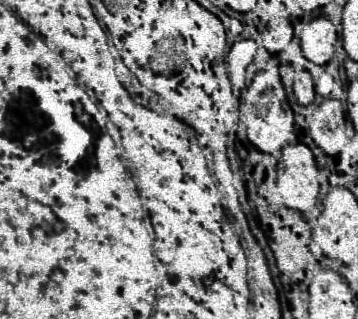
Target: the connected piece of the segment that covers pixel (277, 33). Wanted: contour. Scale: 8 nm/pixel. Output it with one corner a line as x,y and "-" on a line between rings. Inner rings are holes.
276,18
268,24
268,28
262,32
262,46
270,52
270,54
278,54
282,52
294,38
294,30
292,24
286,22
284,18

